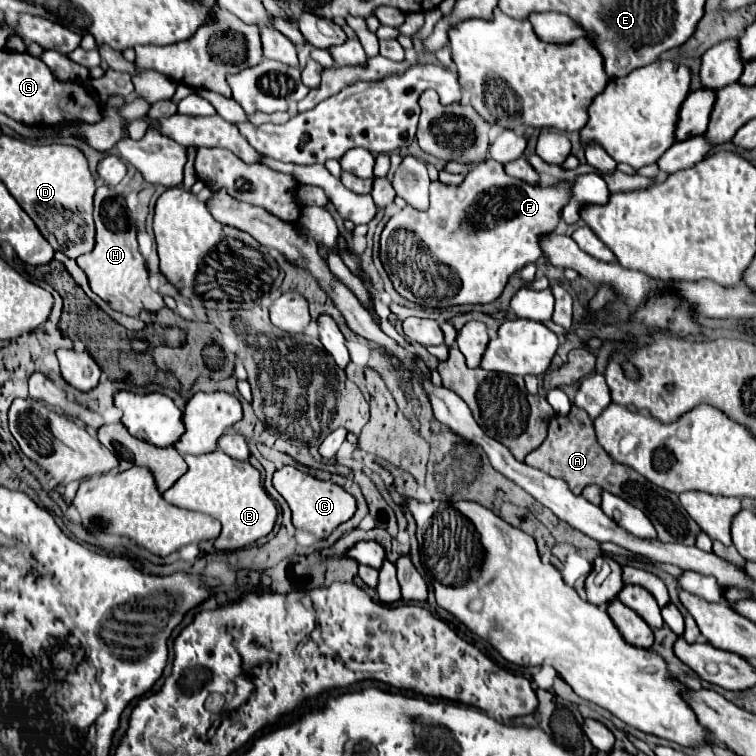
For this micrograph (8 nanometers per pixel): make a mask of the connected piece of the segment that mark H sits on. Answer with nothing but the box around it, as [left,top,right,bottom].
[76,185,164,317]

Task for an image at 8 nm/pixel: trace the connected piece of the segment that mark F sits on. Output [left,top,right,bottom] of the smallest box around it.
[380,161,568,309]

